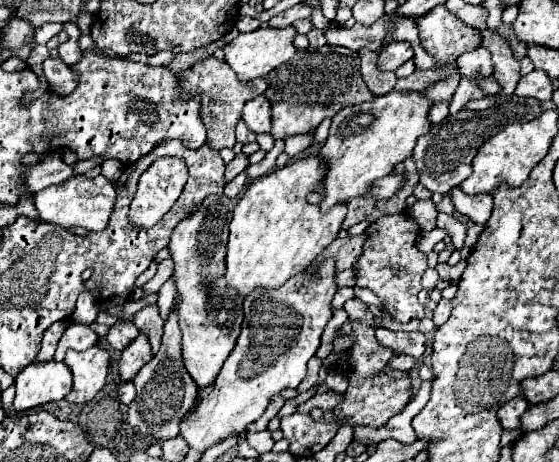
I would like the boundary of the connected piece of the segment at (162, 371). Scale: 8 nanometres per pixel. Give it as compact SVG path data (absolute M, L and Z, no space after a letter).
M180 300L174 302L170 316L164 324L162 348L146 366L140 368L140 372L132 380L136 386L136 400L130 404L128 424L148 440L176 438L180 418L192 408L198 396L198 386L186 372L186 366L182 362L182 330L178 328L178 304Z

